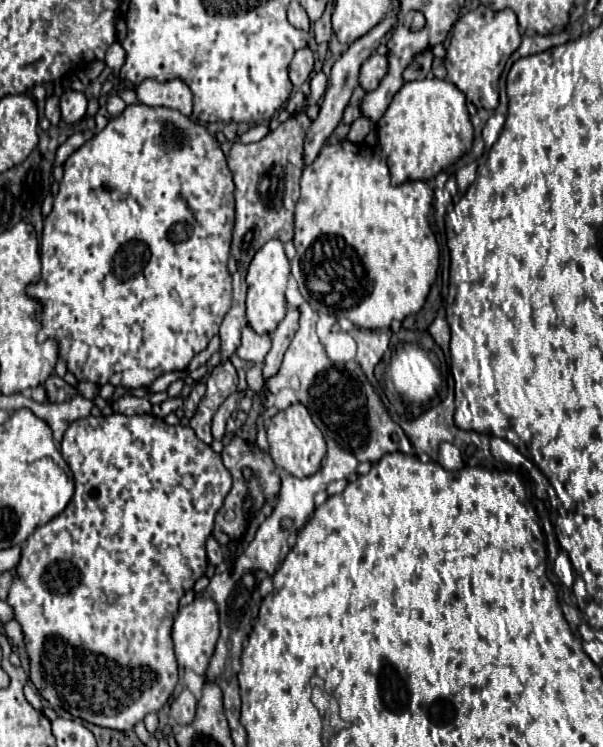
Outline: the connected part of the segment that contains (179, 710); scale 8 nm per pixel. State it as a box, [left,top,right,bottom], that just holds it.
[170,688,196,724]

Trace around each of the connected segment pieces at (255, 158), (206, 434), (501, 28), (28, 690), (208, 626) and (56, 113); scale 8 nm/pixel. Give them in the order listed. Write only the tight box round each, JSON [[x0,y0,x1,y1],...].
[[220,112,310,364],[190,406,214,444],[444,6,522,110],[24,684,42,711],[172,596,218,676],[46,96,60,126]]

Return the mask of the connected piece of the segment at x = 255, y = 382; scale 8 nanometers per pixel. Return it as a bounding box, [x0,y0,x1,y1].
[246,366,262,392]

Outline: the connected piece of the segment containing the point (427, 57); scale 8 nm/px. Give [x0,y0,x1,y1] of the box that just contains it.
[404,52,432,80]

